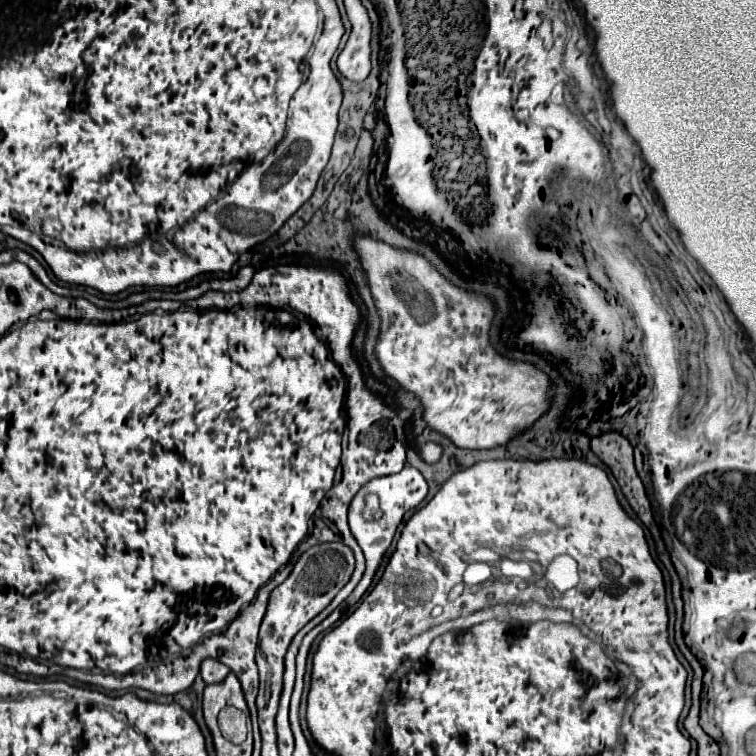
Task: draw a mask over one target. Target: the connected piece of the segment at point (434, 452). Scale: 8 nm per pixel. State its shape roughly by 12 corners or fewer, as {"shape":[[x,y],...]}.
{"shape":[[425,442],[419,456],[425,464],[437,464],[443,448],[437,442]]}

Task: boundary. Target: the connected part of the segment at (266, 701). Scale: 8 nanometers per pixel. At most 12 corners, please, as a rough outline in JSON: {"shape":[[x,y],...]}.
{"shape":[[341,542],[301,554],[259,628],[259,724],[275,746],[291,638],[349,582]]}

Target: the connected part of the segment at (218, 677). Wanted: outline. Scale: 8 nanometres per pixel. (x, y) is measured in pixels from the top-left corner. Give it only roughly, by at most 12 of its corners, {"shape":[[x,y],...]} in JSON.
{"shape":[[207,658],[201,664],[205,684],[217,684],[229,668],[219,660]]}

